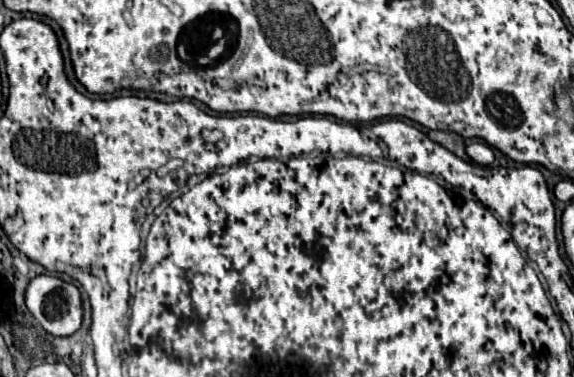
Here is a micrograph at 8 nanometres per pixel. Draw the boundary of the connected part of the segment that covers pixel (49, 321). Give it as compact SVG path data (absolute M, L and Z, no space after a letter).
M35 276L25 290L25 304L33 314L33 318L53 336L71 336L81 326L81 318L83 318L81 294L73 284L63 282L61 278Z

